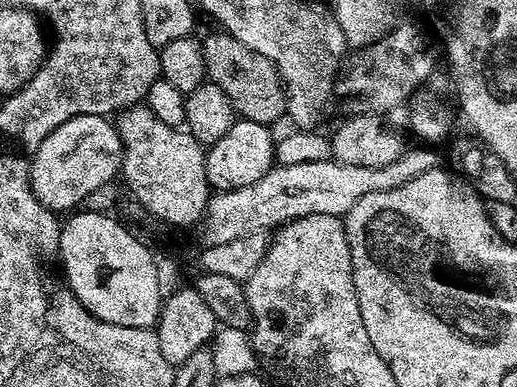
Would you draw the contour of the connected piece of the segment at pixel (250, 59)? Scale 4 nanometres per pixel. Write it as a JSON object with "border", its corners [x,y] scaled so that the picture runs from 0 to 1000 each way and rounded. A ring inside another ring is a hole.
{"border":[[[420,83],[389,98],[404,217],[426,225],[426,235],[441,245],[462,305],[520,326],[547,310],[553,302],[553,222],[526,152],[511,152],[503,132],[487,132],[441,83]]]}

